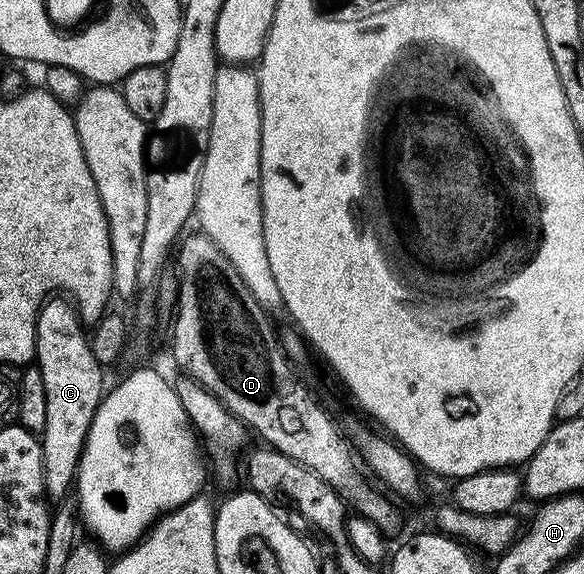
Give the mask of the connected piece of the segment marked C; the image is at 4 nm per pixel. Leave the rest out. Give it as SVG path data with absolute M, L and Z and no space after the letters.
M52 296L45 301L44 305L40 307L40 314L36 318L36 357L34 359L36 365L42 372L42 384L46 387L46 428L38 435L40 440L40 447L42 448L42 468L44 469L44 492L52 500L64 500L69 497L70 491L73 489L76 481L76 469L80 463L80 457L84 451L84 444L86 436L90 432L90 424L94 420L94 416L100 407L100 399L106 393L106 385L104 386L104 374L106 374L105 367L101 366L100 361L94 356L92 351L92 343L89 335L86 333L85 323L80 321L79 313L71 301L64 296Z

